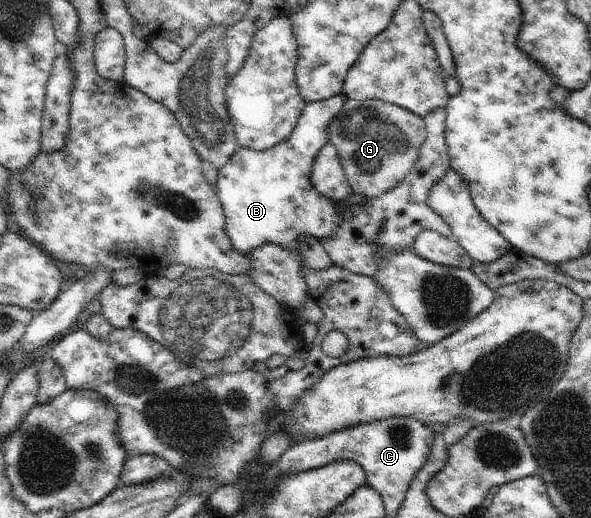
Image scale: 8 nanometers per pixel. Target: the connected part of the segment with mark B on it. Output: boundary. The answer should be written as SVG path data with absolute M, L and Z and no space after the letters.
M341 93L308 103L288 138L265 151L239 146L229 161L218 169L216 194L226 217L226 232L242 256L249 256L255 248L265 244L293 252L299 251L301 237L315 237L319 242L333 238L346 208L372 200L369 196L354 193L350 198L336 202L322 196L310 183L317 153L329 142L331 122L347 99Z

